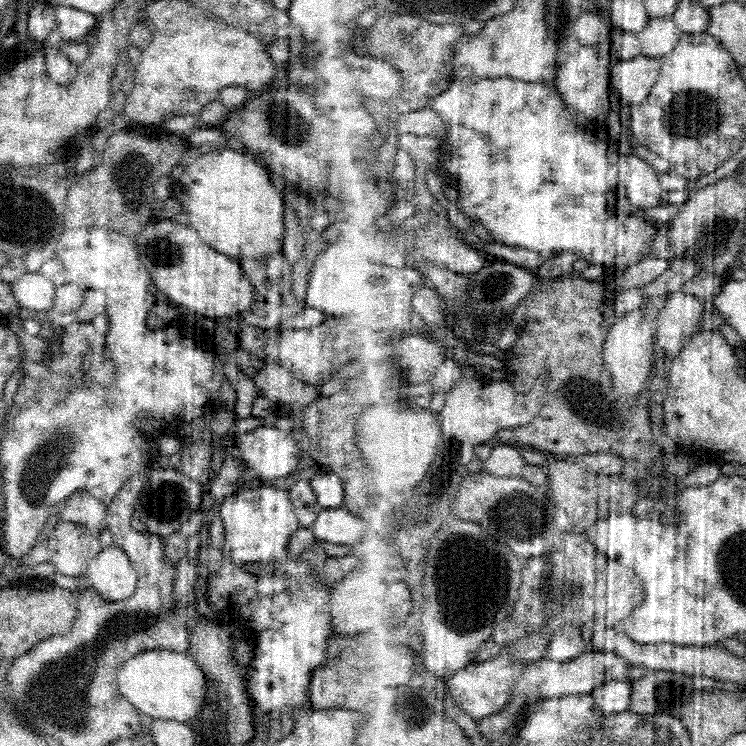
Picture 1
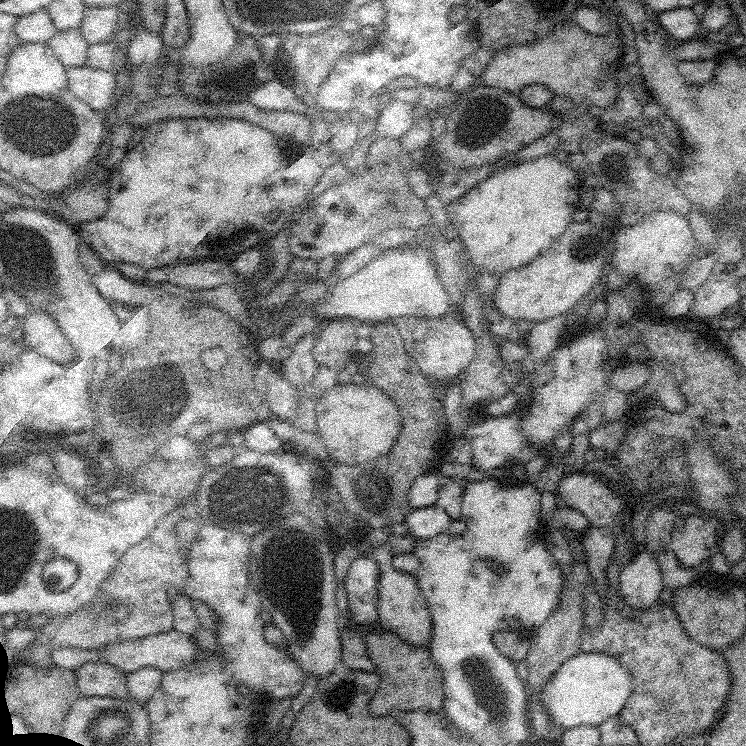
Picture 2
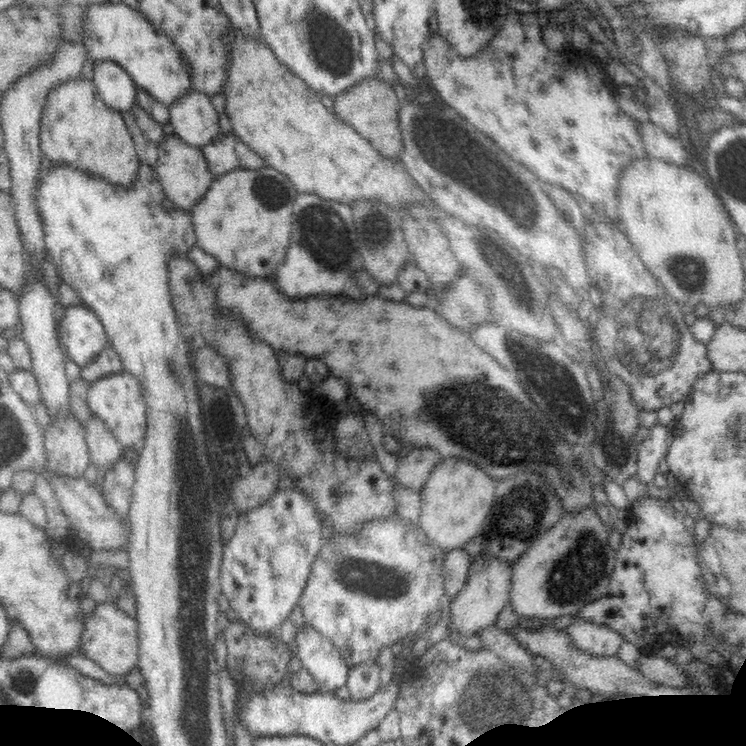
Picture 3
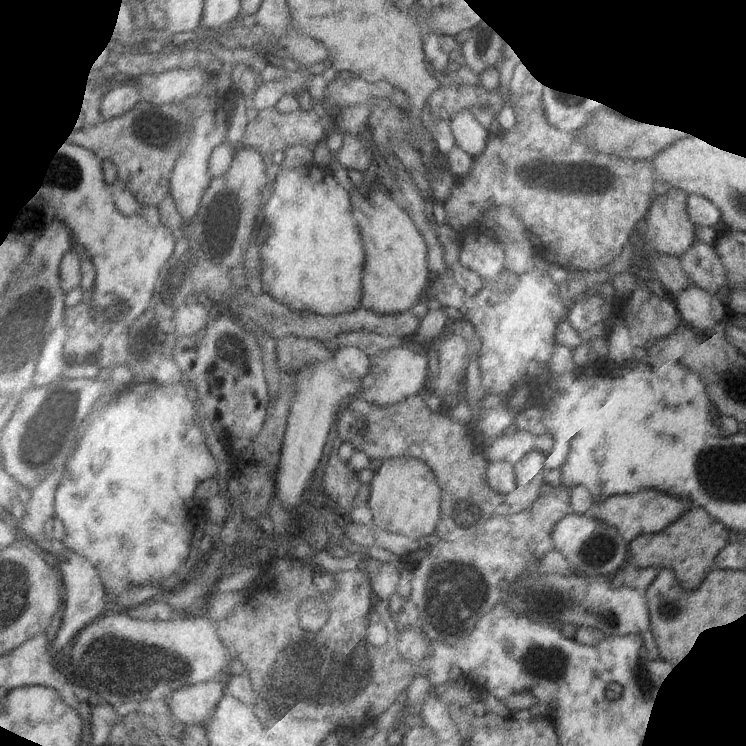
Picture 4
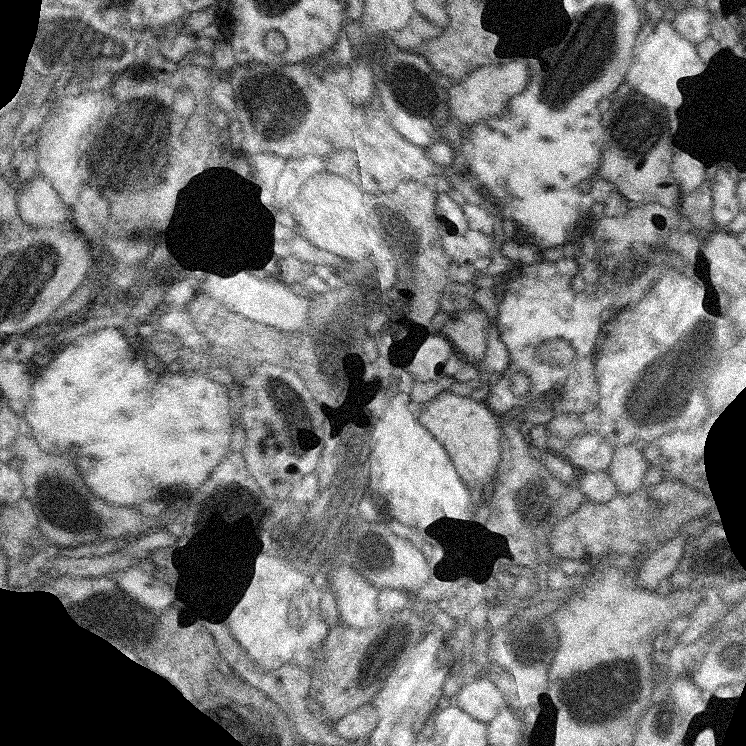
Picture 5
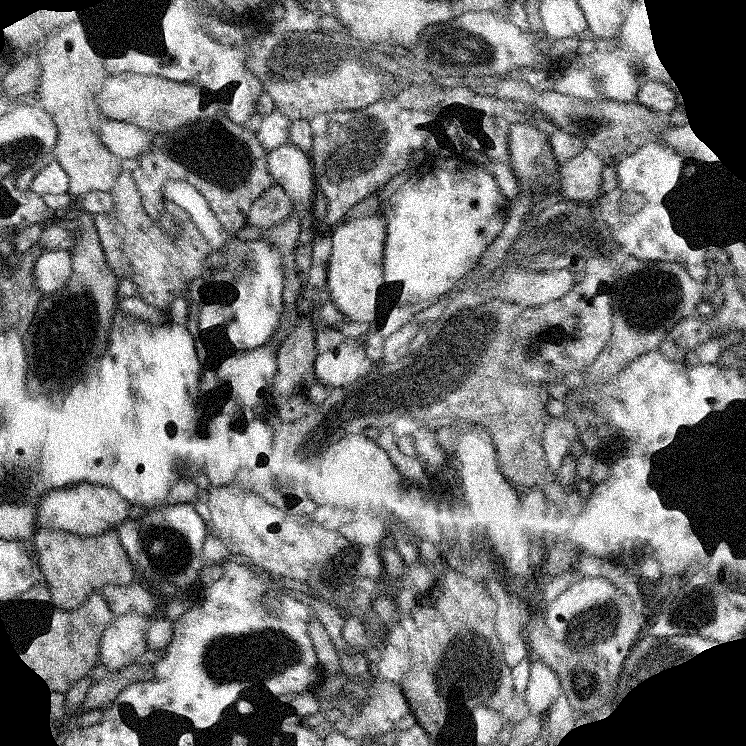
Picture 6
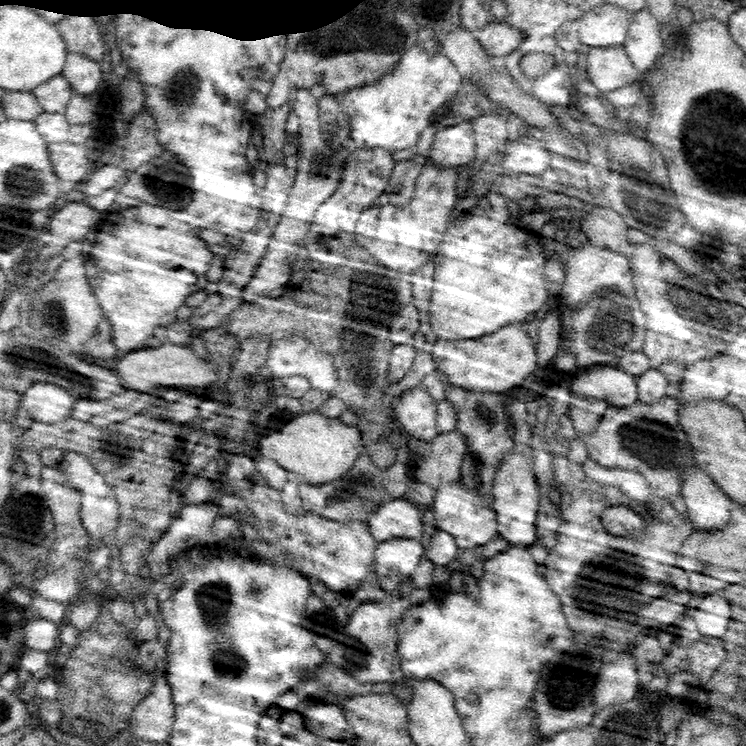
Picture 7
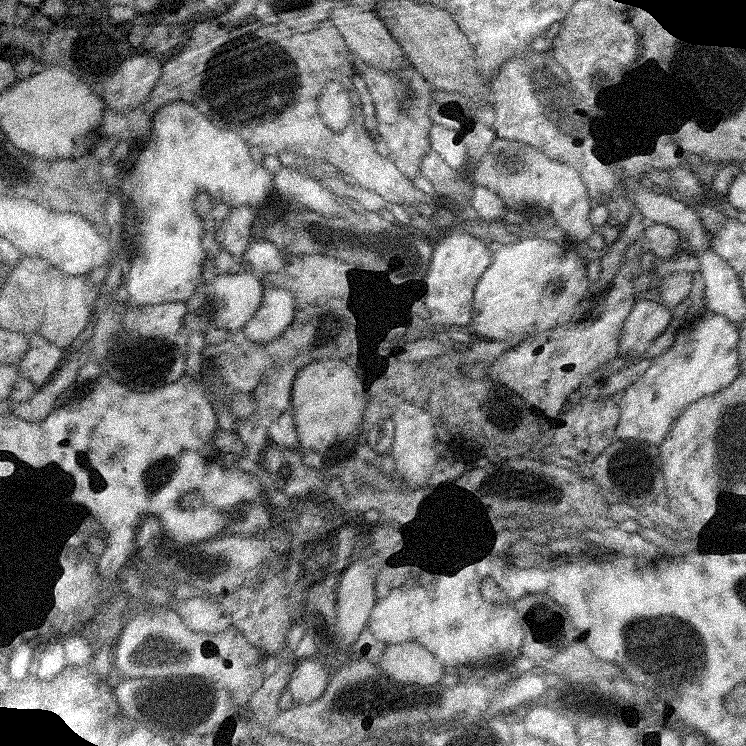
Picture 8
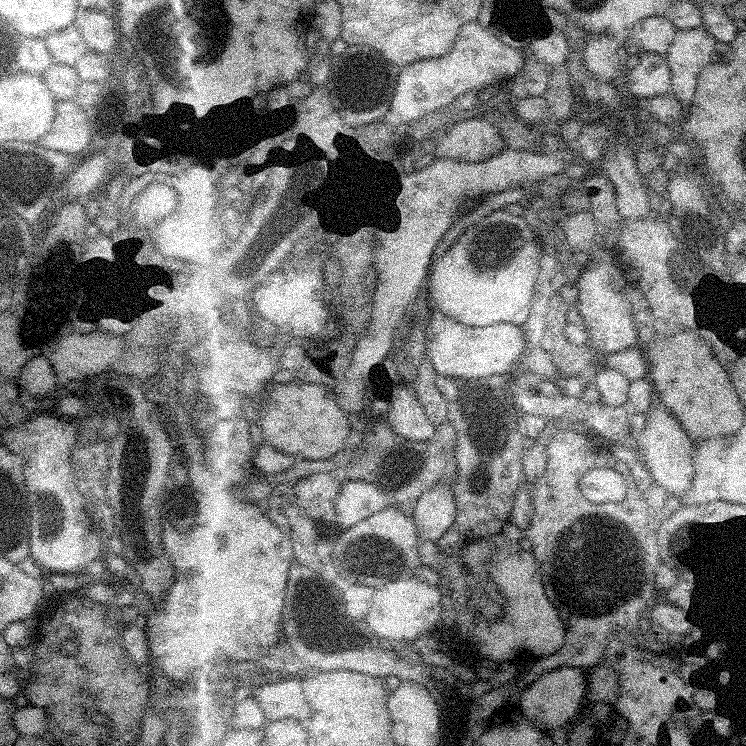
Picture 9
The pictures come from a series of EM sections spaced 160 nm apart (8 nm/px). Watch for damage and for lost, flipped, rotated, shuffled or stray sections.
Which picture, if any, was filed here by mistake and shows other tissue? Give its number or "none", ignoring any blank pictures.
3

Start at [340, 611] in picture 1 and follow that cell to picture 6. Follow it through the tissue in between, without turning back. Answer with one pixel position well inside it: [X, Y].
[87, 510]

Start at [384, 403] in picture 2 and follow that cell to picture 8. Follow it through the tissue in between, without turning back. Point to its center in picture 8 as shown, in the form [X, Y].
[329, 401]

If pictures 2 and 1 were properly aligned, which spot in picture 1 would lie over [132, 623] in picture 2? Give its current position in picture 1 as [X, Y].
[627, 643]

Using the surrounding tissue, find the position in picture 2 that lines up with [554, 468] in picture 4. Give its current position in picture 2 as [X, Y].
[419, 528]

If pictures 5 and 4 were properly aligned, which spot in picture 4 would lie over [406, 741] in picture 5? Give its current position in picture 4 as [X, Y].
[140, 50]

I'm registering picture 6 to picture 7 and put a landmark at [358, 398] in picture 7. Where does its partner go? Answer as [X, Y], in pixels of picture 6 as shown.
[379, 408]

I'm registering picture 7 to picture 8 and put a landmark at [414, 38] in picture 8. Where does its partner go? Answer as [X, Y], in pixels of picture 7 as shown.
[710, 442]

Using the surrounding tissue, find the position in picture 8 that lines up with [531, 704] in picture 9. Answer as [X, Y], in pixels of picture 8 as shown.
[107, 112]

